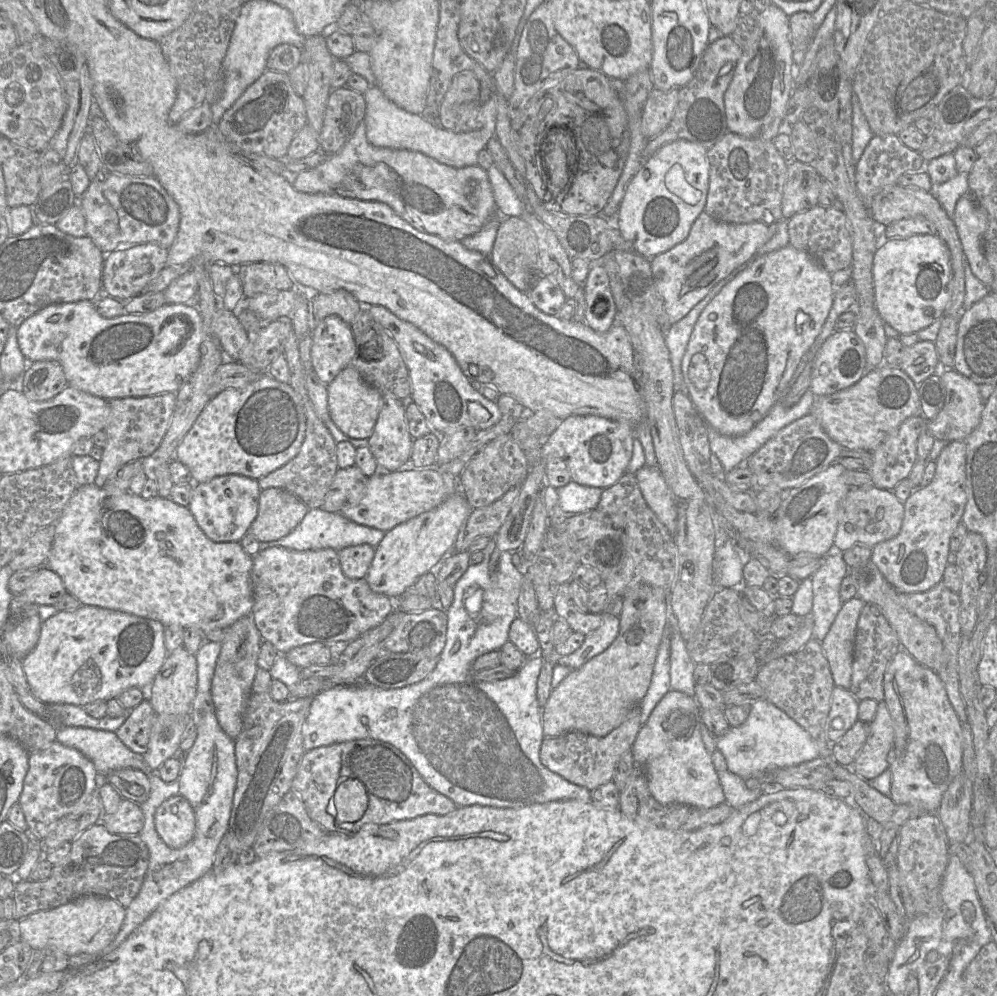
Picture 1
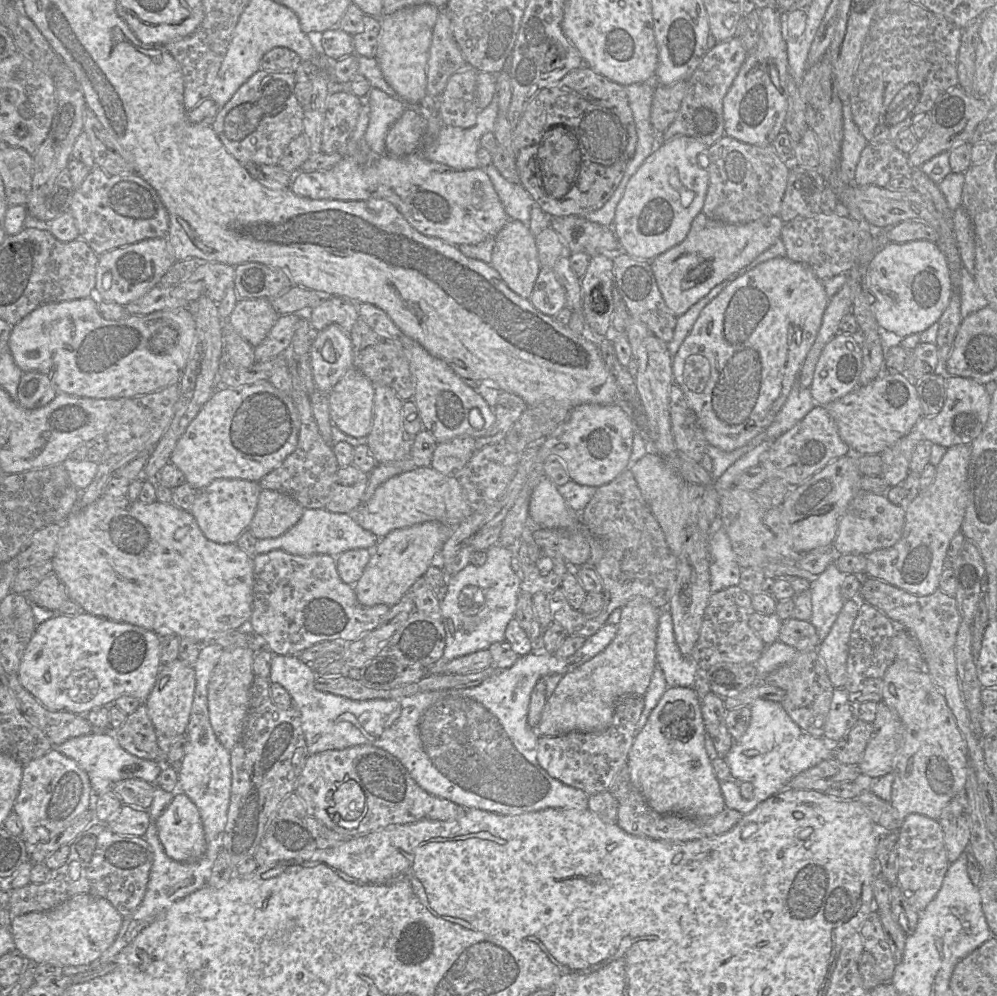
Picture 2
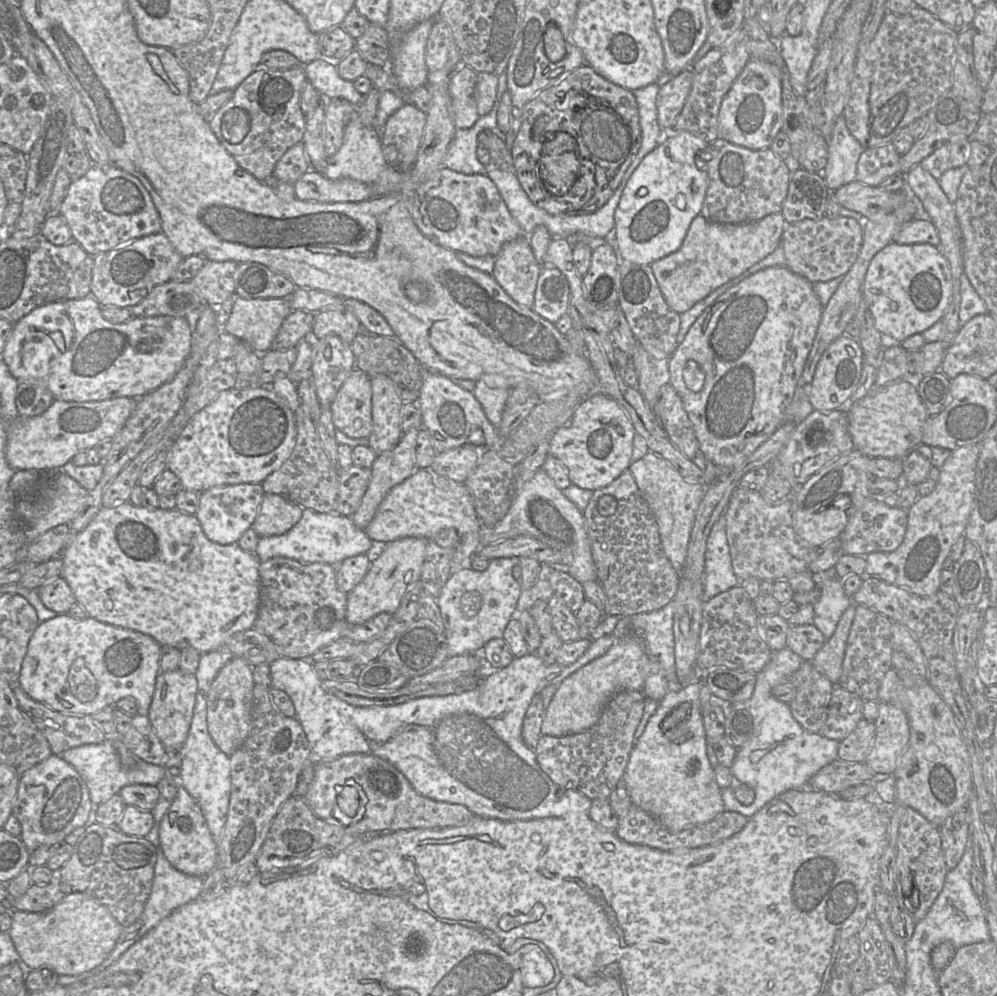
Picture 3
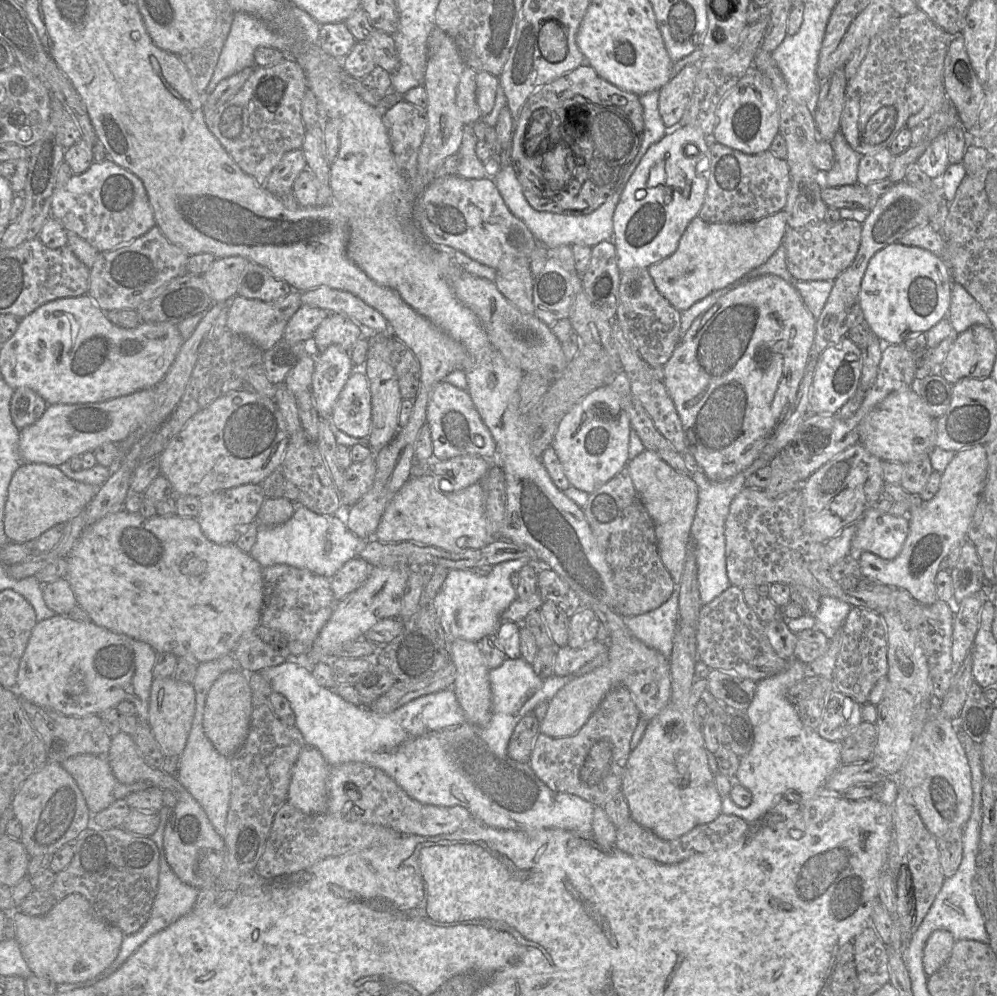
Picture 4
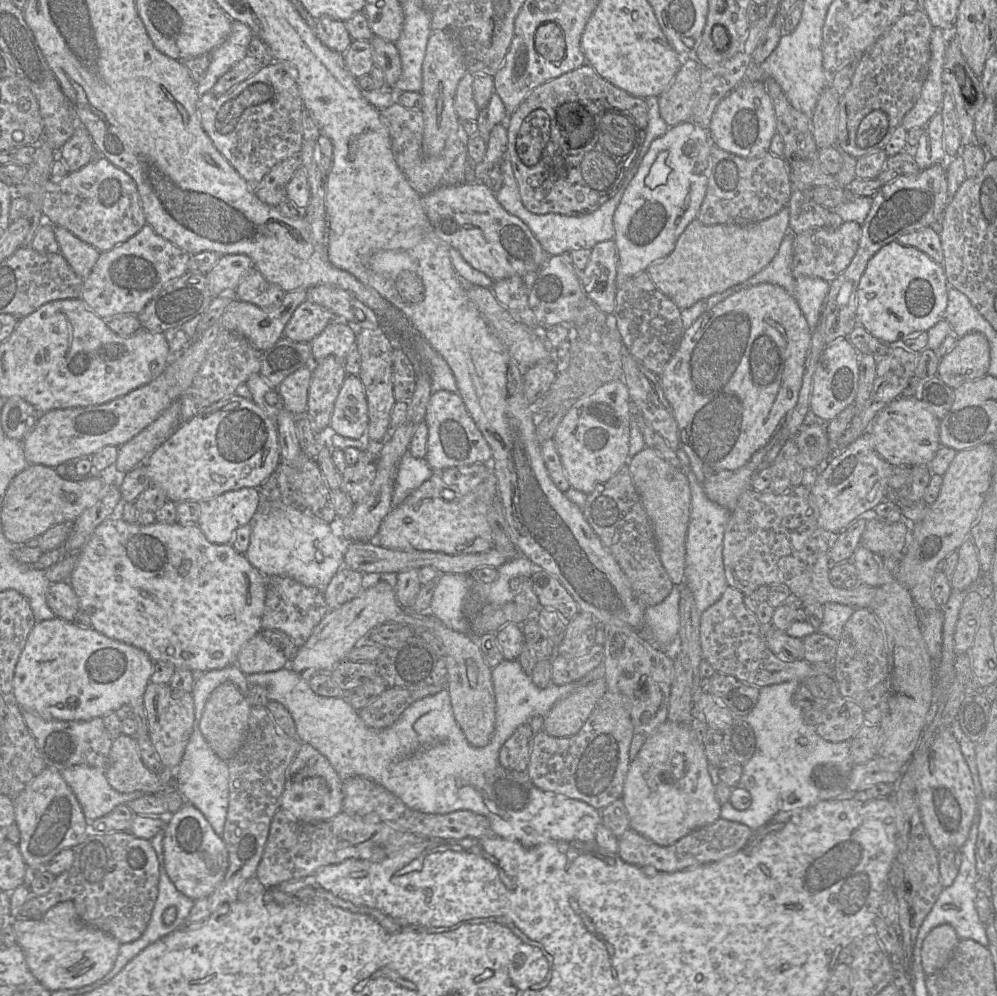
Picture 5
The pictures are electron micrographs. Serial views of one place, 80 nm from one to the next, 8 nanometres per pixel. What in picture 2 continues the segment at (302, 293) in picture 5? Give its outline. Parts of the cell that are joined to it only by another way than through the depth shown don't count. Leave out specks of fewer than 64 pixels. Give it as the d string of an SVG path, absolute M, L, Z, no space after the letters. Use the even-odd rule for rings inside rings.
M268 298L238 299L226 324L251 346L258 346L267 336L279 314Z

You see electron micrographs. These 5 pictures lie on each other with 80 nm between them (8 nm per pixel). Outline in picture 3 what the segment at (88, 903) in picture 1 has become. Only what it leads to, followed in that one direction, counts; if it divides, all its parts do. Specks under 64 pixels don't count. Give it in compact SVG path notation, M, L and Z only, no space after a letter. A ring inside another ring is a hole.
M81 892L68 894L43 913L11 912L9 934L21 964L26 970L52 968L58 975L82 975L100 965L113 950L123 928L105 905Z

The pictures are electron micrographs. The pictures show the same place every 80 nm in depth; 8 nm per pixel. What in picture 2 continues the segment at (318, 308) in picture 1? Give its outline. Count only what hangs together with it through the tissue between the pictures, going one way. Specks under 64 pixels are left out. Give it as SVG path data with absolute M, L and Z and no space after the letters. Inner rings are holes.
M337 296L323 299L310 311L310 323L316 331L321 331L331 324L337 324L350 333L359 317L356 302Z

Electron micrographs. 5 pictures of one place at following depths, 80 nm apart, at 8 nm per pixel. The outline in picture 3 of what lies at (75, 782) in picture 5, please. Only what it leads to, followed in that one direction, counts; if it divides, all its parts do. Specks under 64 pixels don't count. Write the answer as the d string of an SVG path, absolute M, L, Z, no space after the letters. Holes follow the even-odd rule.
M108 737L100 744L87 744L70 748L62 752L59 756L69 763L86 783L90 800L94 806L98 806L108 801L124 787L132 784L143 784L157 786L167 775L167 768L164 765L154 765L135 759L135 764L131 768L124 768L121 765L119 755L114 746L114 738Z

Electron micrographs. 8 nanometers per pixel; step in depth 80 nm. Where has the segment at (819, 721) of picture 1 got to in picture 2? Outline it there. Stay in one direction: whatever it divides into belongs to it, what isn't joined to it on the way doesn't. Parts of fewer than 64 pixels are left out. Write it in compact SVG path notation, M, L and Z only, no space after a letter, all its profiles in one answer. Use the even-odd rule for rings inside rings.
M817 650L799 653L793 661L766 676L764 681L785 691L785 697L780 703L802 730L815 737L823 738L834 686Z

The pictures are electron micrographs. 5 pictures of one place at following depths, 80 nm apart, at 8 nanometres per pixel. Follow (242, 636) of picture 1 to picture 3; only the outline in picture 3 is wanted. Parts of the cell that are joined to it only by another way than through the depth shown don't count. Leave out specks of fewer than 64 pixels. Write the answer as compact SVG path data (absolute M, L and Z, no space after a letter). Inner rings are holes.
M232 657L214 678L207 697L207 729L216 746L229 757L246 740L252 720L253 667L241 657Z

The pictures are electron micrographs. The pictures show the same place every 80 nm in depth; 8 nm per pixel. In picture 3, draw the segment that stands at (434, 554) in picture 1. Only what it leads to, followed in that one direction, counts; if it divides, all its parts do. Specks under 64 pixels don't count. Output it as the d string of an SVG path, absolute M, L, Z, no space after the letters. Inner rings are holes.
M405 537L381 545L381 553L372 561L365 577L347 594L346 621L358 625L380 613L394 614L409 586L420 579L422 565L430 557L432 543L422 537Z

